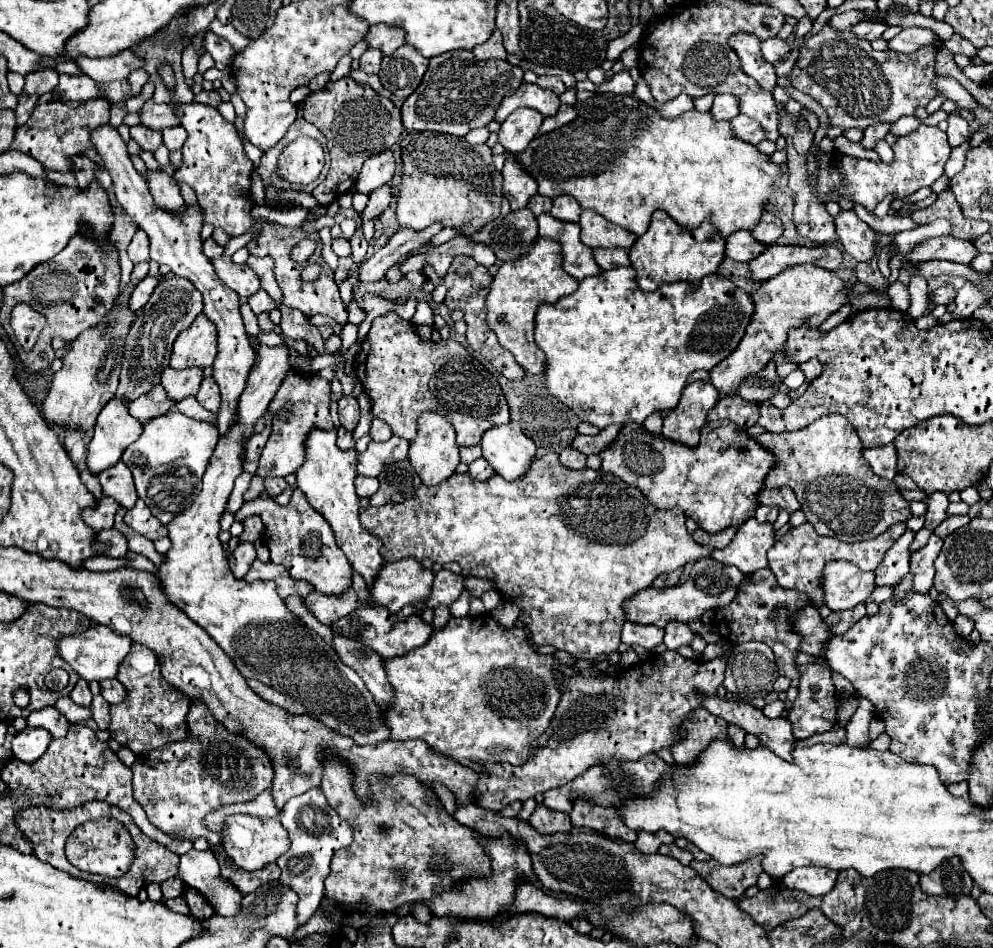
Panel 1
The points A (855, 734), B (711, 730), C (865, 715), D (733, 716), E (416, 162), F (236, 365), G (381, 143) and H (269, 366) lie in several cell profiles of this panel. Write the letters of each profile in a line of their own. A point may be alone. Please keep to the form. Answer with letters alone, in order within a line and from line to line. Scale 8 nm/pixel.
A C
B
D
E
F
G
H

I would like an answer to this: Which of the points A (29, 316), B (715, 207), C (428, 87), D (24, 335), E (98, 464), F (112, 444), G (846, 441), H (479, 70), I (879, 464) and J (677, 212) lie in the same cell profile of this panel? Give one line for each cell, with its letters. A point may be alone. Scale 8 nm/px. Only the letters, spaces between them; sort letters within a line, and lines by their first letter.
A D
B J
C H
E F
G
I

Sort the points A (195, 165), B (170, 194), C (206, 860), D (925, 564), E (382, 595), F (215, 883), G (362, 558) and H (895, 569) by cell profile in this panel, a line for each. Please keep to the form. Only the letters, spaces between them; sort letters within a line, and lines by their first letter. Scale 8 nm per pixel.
A
B
C F
D
E
G
H

